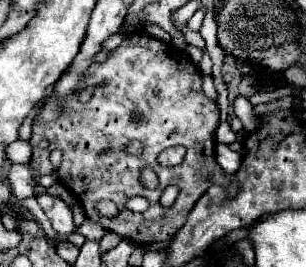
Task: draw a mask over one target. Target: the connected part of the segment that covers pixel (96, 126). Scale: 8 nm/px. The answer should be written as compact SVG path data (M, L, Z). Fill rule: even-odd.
M135 33L130 38L130 45L119 45L115 51L111 51L111 59L107 59L107 63L95 63L89 69L87 87L93 87L93 97L89 103L79 103L75 97L67 97L61 103L61 113L53 123L33 123L33 135L29 139L29 143L33 145L33 171L37 177L55 173L57 181L63 183L67 189L71 189L87 219L93 223L103 225L103 229L117 233L121 239L127 239L135 245L149 245L149 243L157 243L157 241L171 241L173 235L185 225L185 219L189 215L189 211L193 209L193 205L199 201L199 197L211 187L211 185L221 185L227 189L229 197L233 197L237 193L237 177L235 175L227 175L215 161L215 131L219 127L219 109L217 103L207 99L203 89L201 89L201 71L197 73L197 67L191 63L191 59L187 57L185 51L171 49L171 43L159 41L155 37L149 37L147 33ZM131 141L141 141L143 143L143 151L139 157L125 153L127 145ZM173 145L183 145L187 149L185 161L179 167L161 167L157 163L157 155ZM53 149L61 149L63 151L63 161L59 165L57 171L53 171L51 163L49 163L49 153ZM151 167L157 177L159 177L159 187L157 189L143 189L141 183L141 169ZM169 185L177 185L179 187L179 197L171 207L161 207L159 199L161 193L165 191L165 187ZM131 197L145 197L149 201L149 209L145 213L133 213L125 209L127 199ZM99 199L111 199L113 203L117 203L119 207L119 215L115 219L103 219L99 217L99 213L93 209L93 203L97 203Z

